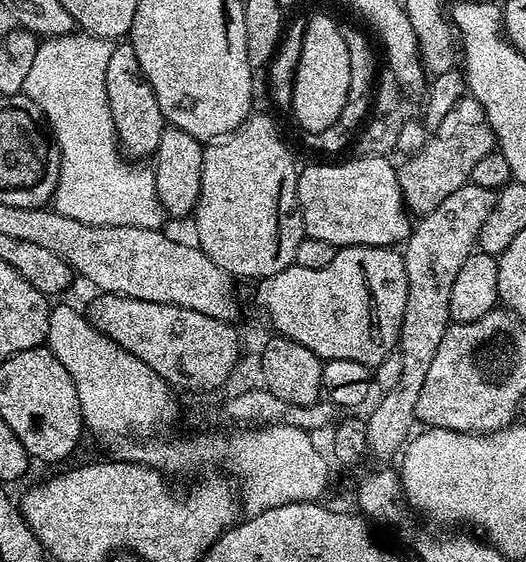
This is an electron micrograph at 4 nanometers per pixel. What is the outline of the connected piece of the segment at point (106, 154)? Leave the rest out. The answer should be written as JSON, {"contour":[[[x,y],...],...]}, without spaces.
{"contour":[[[73,31],[63,37],[41,40],[36,46],[30,75],[26,75],[23,94],[44,112],[56,145],[60,149],[60,181],[56,185],[54,198],[57,213],[70,215],[70,219],[78,219],[78,223],[87,225],[160,229],[163,221],[166,221],[166,214],[158,199],[156,174],[151,168],[143,169],[140,166],[143,164],[125,160],[120,143],[116,139],[116,128],[110,115],[106,91],[106,67],[110,63],[112,46],[113,42],[109,38],[93,37],[83,31]]]}

